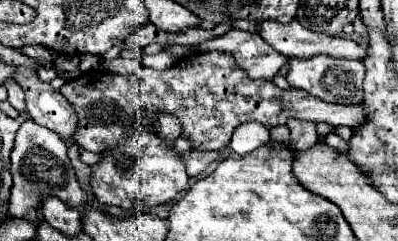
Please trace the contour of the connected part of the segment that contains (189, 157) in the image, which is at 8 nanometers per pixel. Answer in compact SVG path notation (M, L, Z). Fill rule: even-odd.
M187 150L183 154L183 162L187 166L187 174L191 178L199 176L203 170L207 170L215 160L219 160L219 152L199 152L199 150Z

